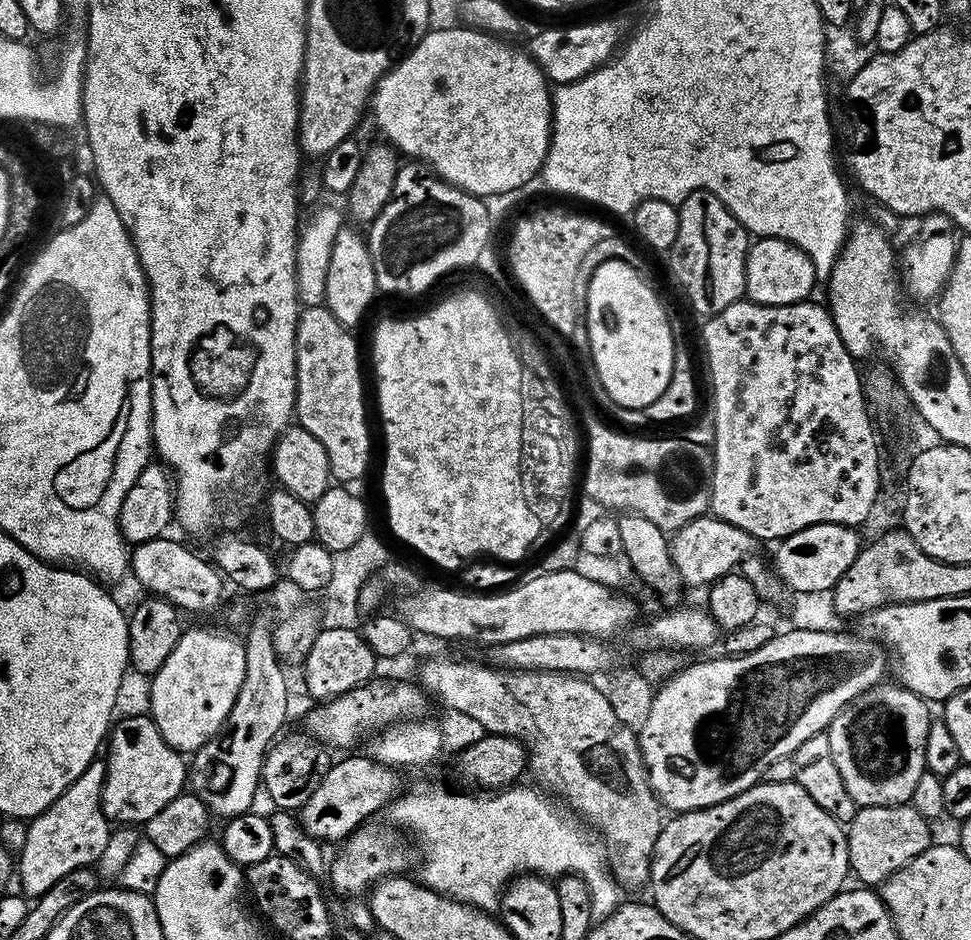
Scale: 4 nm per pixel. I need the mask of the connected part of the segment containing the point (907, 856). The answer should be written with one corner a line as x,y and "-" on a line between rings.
905,806
902,808
860,808
857,811
856,821
848,832
848,849
852,852
855,879
860,879
864,884
877,884
883,886
889,880
894,879
899,872
908,871
909,866
919,856
926,854
933,847
932,828
924,821
920,812
915,812
915,807

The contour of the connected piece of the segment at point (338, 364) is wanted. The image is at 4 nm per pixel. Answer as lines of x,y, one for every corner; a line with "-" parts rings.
326,306
305,307
300,313
298,351
302,361
302,391
298,396
298,420
322,446
330,458
333,477
341,485
356,486
372,468
372,428
368,425
368,400
364,397
364,368
360,365
360,344
353,333

